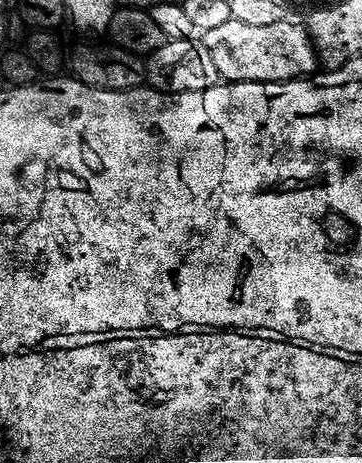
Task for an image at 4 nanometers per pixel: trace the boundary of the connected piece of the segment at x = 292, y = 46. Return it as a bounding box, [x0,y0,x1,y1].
[201,17,317,81]

